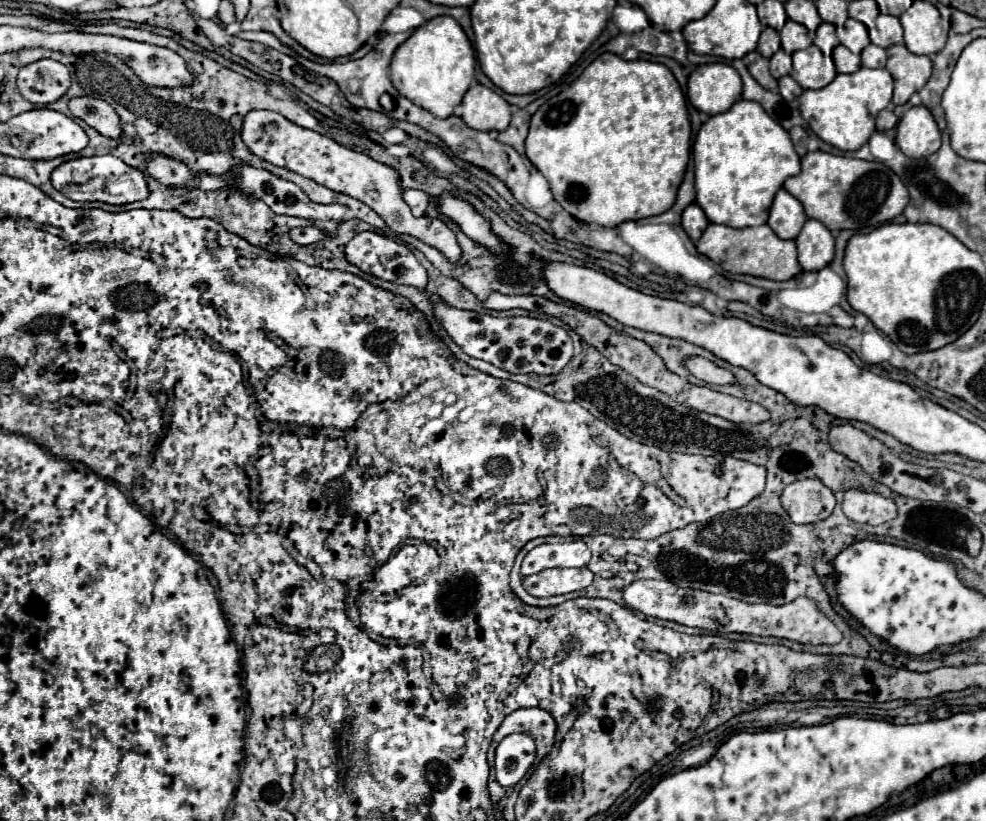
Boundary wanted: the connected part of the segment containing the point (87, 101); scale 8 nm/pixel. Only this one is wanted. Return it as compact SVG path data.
M75 97L75 99L69 99L69 111L109 139L121 139L123 135L121 119L109 103L105 103L100 98Z

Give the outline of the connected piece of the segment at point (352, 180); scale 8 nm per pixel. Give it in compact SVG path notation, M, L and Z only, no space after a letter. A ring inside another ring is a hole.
M273 111L247 113L247 117L243 119L241 137L243 137L245 145L251 149L251 153L255 153L257 157L261 157L277 167L285 167L289 171L295 171L307 179L313 179L315 183L319 183L331 191L345 193L345 195L351 195L351 197L363 201L387 223L387 227L391 231L417 237L419 241L438 249L452 263L460 259L462 252L455 233L441 219L421 217L425 213L429 197L417 189L401 191L399 173L395 169L391 169L383 163L377 163L363 153L351 151L321 133L303 129Z

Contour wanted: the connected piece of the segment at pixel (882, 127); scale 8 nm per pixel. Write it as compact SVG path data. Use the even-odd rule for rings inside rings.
M883 109L879 115L877 115L877 131L889 131L897 125L897 117L893 115L893 111L889 109Z

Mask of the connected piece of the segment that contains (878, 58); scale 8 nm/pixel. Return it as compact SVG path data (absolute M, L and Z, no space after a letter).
M867 45L863 51L861 51L861 63L865 67L885 67L887 63L887 51L879 45Z

